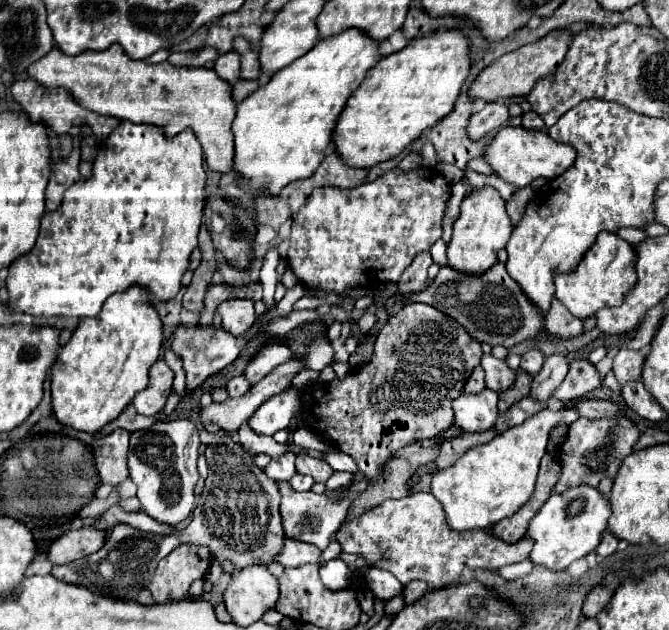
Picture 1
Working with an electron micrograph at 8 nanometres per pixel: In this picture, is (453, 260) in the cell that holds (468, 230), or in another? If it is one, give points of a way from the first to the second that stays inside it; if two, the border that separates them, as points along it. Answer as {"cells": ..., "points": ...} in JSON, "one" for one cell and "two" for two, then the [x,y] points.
{"cells":"one","points":[[453,257]]}

